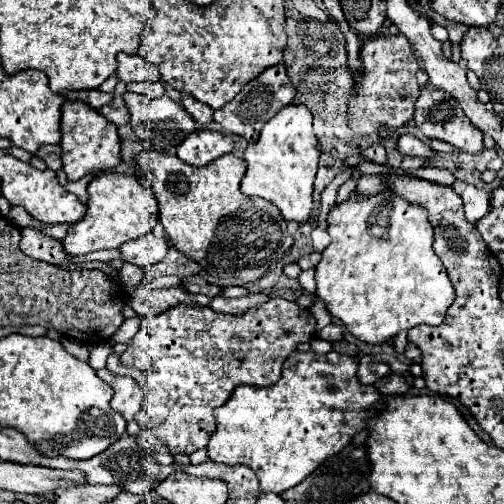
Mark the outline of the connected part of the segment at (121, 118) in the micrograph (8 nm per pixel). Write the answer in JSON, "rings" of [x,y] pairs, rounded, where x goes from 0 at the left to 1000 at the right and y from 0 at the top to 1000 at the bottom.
{"rings":[[[236,163],[236,167],[228,171],[228,198],[224,198],[216,210],[204,210],[204,214],[196,218],[216,242],[224,242],[224,246],[232,246],[232,250],[256,246],[256,238],[260,238],[256,214],[252,214],[252,206],[248,206],[248,198],[244,198],[244,187],[248,187],[248,183],[252,183],[252,171],[248,171],[244,163]]]}

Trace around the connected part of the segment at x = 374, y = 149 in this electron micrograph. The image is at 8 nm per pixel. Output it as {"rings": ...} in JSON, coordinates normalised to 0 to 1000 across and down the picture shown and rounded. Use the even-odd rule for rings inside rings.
{"rings":[[[740,286],[740,290],[732,290],[728,298],[720,298],[720,310],[728,310],[736,321],[744,321],[744,325],[764,325],[764,317],[768,317],[768,306],[764,306],[764,294],[760,294],[760,286]]]}

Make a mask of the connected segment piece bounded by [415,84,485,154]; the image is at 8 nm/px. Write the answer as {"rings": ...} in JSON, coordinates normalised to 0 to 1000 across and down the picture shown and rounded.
{"rings":[[[855,167],[835,175],[835,190],[823,202],[823,246],[847,274],[879,278],[915,302],[954,306],[962,298],[958,266],[935,246],[935,238],[923,230],[923,222],[907,206],[907,198],[895,194],[891,187],[879,187],[871,175],[859,175]]]}

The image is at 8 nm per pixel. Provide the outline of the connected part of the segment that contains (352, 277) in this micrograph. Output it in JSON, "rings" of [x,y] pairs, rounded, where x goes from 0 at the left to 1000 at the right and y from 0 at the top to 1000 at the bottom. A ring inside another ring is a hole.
{"rings":[[[776,381],[748,385],[740,393],[696,389],[688,401],[657,413],[649,440],[657,484],[641,496],[637,520],[625,532],[625,583],[645,599],[657,627],[673,631],[704,671],[728,683],[760,683],[792,659],[815,655],[831,643],[871,647],[879,639],[903,575],[883,528],[855,492],[859,452],[847,437],[843,413],[819,409],[800,393],[784,393]]]}

